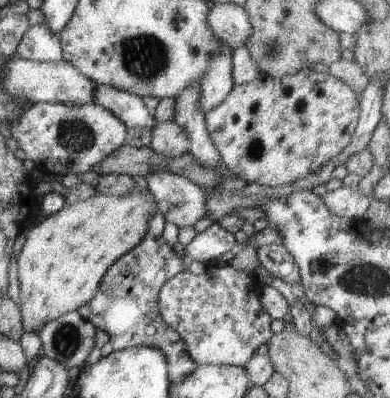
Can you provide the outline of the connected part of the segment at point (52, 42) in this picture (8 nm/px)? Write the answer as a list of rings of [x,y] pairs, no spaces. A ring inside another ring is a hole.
[[[45,24],[30,26],[16,51],[20,59],[38,62],[60,62],[62,55],[60,39]]]

